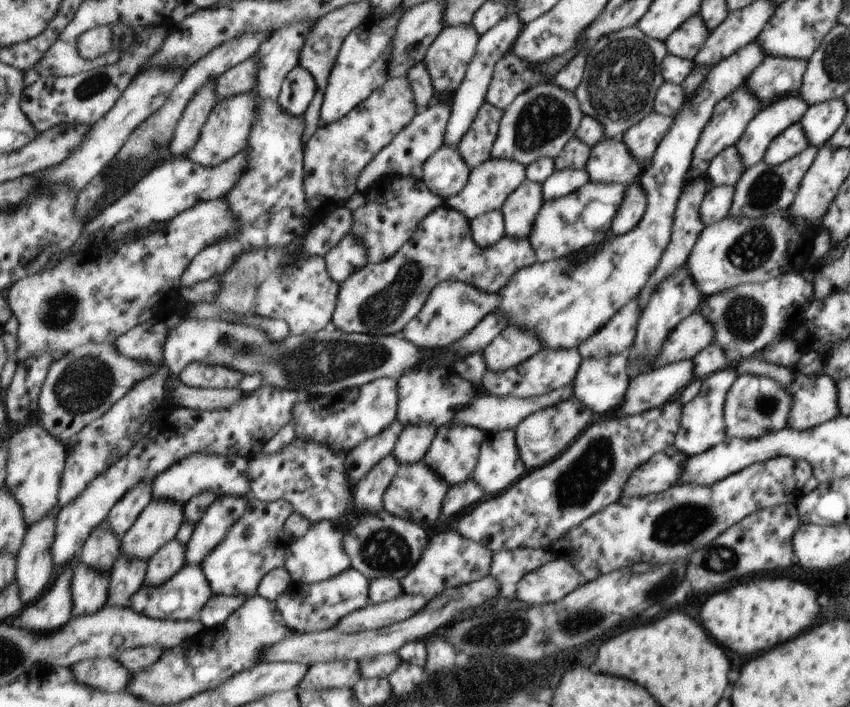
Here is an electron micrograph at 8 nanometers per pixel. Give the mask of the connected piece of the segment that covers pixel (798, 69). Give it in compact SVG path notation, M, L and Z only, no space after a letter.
M766 56L744 80L742 86L755 94L762 106L787 95L797 95L807 60L787 56Z

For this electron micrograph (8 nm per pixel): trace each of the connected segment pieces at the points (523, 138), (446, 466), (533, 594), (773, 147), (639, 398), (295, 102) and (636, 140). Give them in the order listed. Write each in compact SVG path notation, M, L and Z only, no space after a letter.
M552 80L543 81L522 92L509 104L499 119L497 138L489 153L490 158L515 160L524 167L547 156L555 159L579 126L583 116L574 92L559 88Z
M451 420L447 424L437 427L433 440L431 440L422 460L437 476L443 478L443 482L449 488L455 484L461 484L463 480L470 478L475 468L482 436L483 433L478 428L469 425L463 426L463 424Z
M555 556L522 576L514 596L527 606L557 602L579 586L579 573L570 561Z
M795 123L787 127L785 131L782 131L769 144L762 161L765 164L775 166L793 158L793 156L798 155L799 152L807 147L806 133L803 132L802 125Z
M678 360L669 366L633 376L628 380L623 403L612 415L623 418L661 407L663 403L676 398L693 379L694 364L691 360Z
M303 66L295 67L283 81L279 104L287 114L299 118L311 106L315 94L317 82L312 72Z
M651 111L645 118L632 121L622 134L623 143L630 150L630 154L644 165L653 158L663 136L671 130L673 123L674 116L663 116Z

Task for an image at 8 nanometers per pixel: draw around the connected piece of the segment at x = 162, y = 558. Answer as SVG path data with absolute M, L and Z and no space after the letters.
M176 538L167 542L148 563L147 576L144 584L149 586L161 586L169 578L173 578L187 560L188 544L181 543Z

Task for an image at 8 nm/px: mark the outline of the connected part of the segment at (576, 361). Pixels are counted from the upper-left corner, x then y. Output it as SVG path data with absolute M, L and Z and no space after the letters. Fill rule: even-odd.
M575 348L542 349L537 354L531 355L522 364L507 368L503 372L491 372L485 368L483 376L481 376L479 391L498 397L511 395L517 398L531 398L543 395L572 384L581 362L582 357Z

